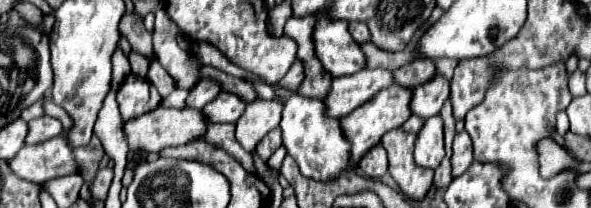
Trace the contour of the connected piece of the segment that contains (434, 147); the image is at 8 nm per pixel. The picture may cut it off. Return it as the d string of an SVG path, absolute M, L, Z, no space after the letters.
M433 116L425 122L423 130L415 142L415 162L423 168L435 170L445 156L443 150L443 120L441 116Z

